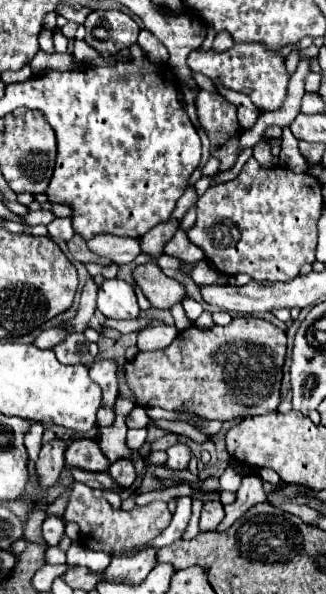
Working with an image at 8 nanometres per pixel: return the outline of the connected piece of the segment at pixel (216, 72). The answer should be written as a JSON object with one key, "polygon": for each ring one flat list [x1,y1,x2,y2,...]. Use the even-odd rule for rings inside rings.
{"polygon":[[235,44,233,48,221,54,215,54,213,50,209,52,195,50,189,54,187,64,191,70,201,72,203,76,211,80,217,78,227,88,247,94,259,110,267,110,267,112,277,110,287,96,289,76,285,72,285,60,279,58,273,50,267,50,263,44]]}

